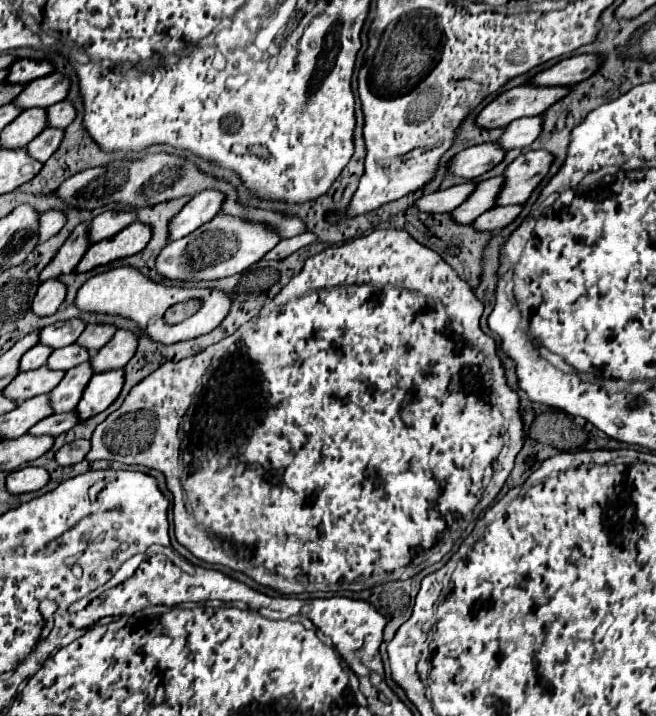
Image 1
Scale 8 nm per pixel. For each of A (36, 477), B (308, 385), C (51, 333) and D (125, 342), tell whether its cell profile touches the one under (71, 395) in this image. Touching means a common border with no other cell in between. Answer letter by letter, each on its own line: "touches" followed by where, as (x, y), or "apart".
A: apart
B: apart
C: apart
D: touches (91, 367)

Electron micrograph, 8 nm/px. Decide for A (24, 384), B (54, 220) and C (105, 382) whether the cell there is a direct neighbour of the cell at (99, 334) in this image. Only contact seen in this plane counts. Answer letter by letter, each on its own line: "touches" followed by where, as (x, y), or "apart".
A: apart
B: apart
C: apart

